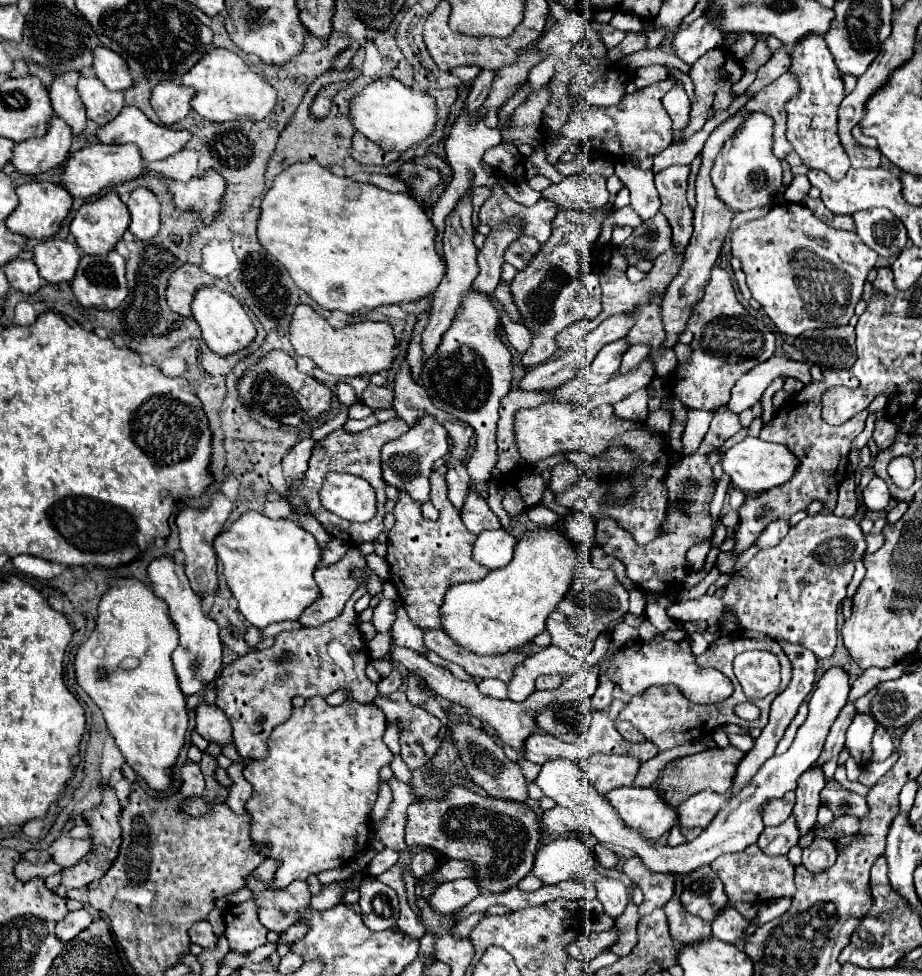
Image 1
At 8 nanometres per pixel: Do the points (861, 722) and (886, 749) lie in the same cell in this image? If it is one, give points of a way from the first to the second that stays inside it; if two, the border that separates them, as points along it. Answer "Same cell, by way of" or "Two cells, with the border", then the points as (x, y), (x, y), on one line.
Two cells, with the border (871, 763), (871, 757), (873, 754), (871, 741), (874, 732), (876, 731), (876, 728), (878, 726)

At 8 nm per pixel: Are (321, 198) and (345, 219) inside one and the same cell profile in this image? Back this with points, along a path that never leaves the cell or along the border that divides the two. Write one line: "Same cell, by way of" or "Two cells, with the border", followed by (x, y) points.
Same cell, by way of (334, 206)

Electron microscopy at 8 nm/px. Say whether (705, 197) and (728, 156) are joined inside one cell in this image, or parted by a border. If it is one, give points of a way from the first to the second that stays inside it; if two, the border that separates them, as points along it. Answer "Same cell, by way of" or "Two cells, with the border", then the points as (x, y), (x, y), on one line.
Two cells, with the border (730, 210), (726, 203), (722, 202), (721, 198), (718, 198), (710, 174), (718, 152), (722, 149), (724, 142), (736, 130)

